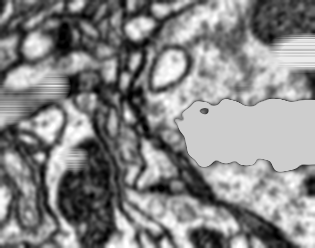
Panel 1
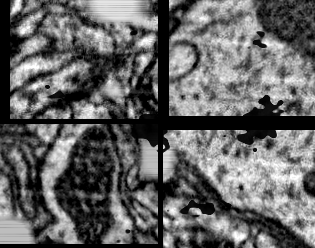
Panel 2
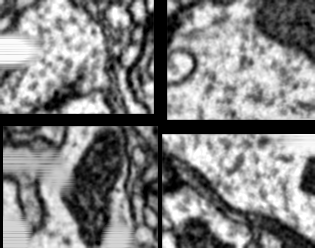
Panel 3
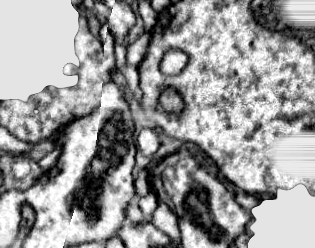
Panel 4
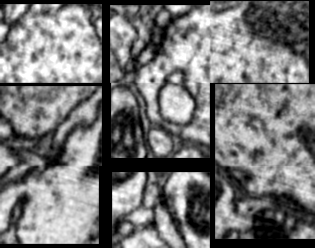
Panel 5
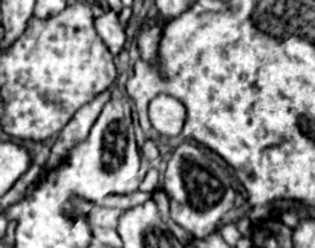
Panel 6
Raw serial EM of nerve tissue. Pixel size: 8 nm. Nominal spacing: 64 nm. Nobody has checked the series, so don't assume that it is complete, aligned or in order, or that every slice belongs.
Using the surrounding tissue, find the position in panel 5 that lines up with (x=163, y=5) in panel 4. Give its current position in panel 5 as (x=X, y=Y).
(x=165, y=21)

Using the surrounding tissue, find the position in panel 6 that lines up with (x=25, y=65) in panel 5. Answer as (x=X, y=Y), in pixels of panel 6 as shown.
(x=24, y=66)

